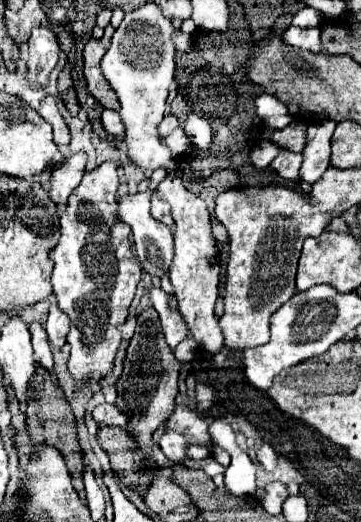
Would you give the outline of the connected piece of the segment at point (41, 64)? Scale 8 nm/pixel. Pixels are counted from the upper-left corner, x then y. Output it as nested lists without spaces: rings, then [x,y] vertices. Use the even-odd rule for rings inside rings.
[[[33,28],[29,38],[29,60],[27,80],[47,84],[51,70],[57,66],[59,42],[51,28]]]

